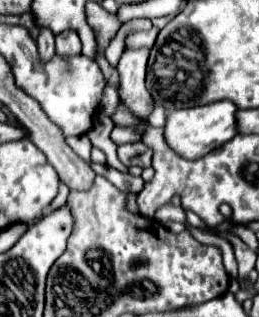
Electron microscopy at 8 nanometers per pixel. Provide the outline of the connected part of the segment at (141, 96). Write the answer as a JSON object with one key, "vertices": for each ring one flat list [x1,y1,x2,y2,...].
{"vertices":[[125,49,119,59,119,91,123,103,141,119,145,119,153,109,153,99,145,87,145,69,147,69,149,49]]}

